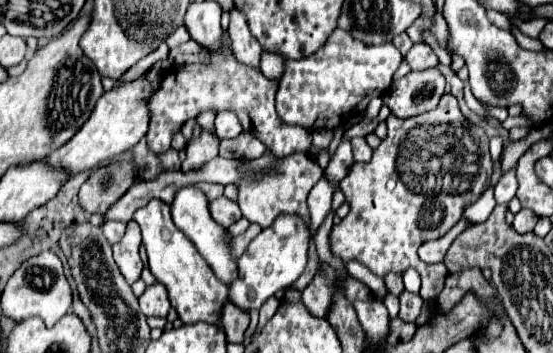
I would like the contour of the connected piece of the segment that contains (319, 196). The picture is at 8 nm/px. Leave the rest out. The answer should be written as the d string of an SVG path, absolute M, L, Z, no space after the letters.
M325 175L311 190L307 202L309 202L309 210L311 210L311 238L313 239L321 222L327 218L329 210L331 210L331 196L333 192L339 189L339 184L332 184Z

